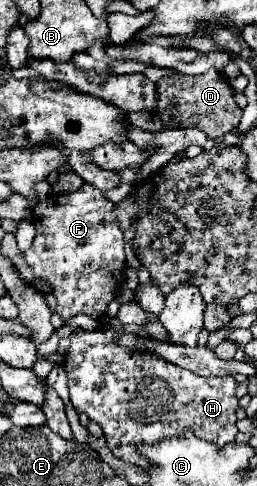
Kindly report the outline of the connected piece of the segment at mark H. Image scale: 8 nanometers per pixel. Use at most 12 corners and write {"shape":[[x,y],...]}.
{"shape":[[74,330],[72,406],[116,458],[184,428],[218,448],[238,434],[234,377]]}

